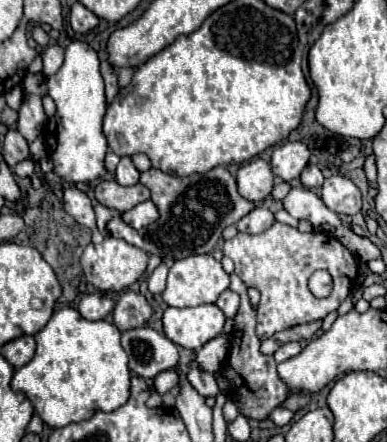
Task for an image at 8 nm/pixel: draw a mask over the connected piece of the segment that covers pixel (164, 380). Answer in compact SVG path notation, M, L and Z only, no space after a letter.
M164 371L154 379L154 389L158 395L166 395L176 385L178 385L178 375L174 371Z

